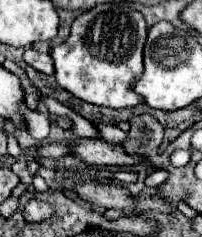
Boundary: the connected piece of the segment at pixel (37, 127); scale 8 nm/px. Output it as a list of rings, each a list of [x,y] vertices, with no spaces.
[[[25,105],[21,108],[28,123],[28,132],[37,139],[43,140],[49,135],[52,117],[49,114],[42,114],[37,111],[29,110]]]

